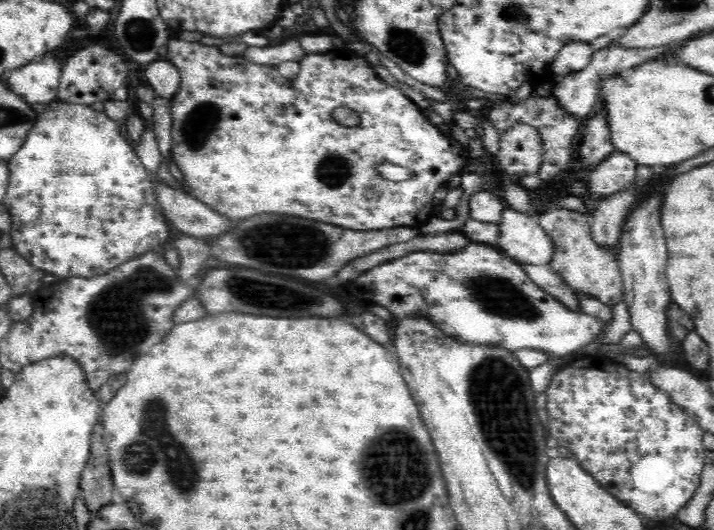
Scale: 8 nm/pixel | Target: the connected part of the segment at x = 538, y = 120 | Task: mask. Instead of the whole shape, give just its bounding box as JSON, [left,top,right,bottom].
[489,90,578,180]

